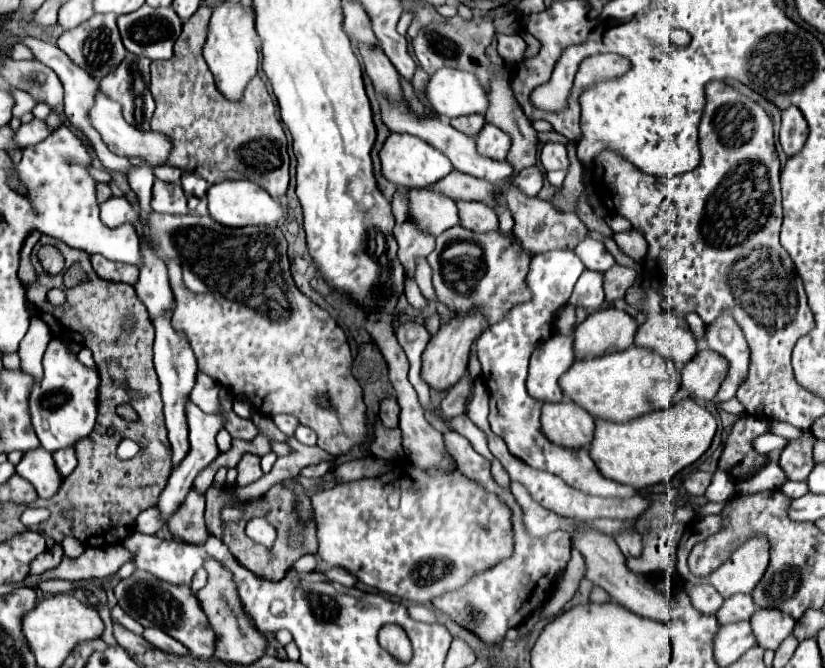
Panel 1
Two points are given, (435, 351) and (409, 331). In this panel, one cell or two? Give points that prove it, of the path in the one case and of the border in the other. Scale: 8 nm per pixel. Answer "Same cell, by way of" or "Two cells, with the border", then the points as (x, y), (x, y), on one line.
Two cells, with the border (431, 336), (431, 340), (422, 354), (420, 376), (433, 392)

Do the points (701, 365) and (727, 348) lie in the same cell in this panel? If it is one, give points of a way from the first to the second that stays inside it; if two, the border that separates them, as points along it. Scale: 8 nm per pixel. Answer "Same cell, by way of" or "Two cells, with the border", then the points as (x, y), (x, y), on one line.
Two cells, with the border (704, 345), (710, 348), (710, 350), (717, 352), (727, 362), (726, 375), (723, 377), (722, 385), (719, 385), (719, 390), (714, 400)

